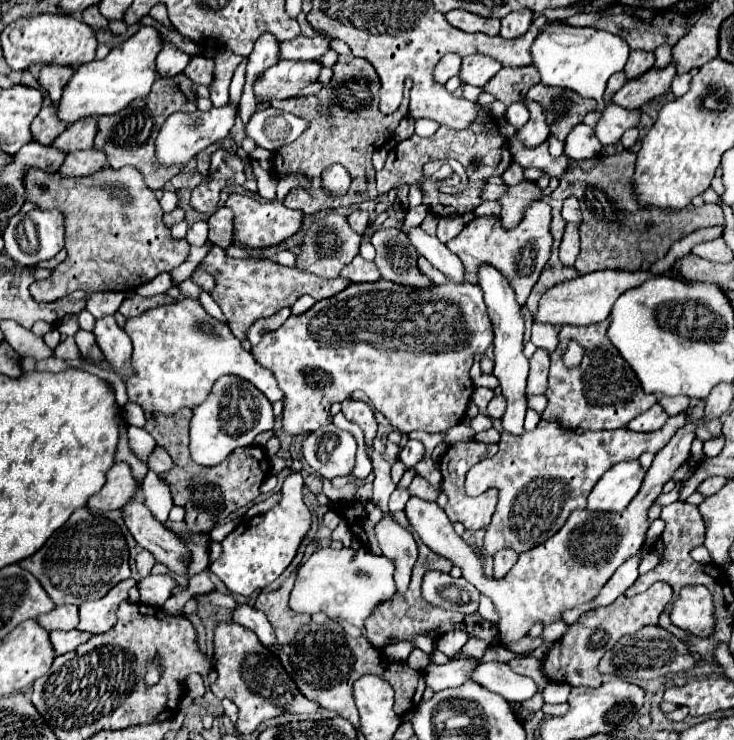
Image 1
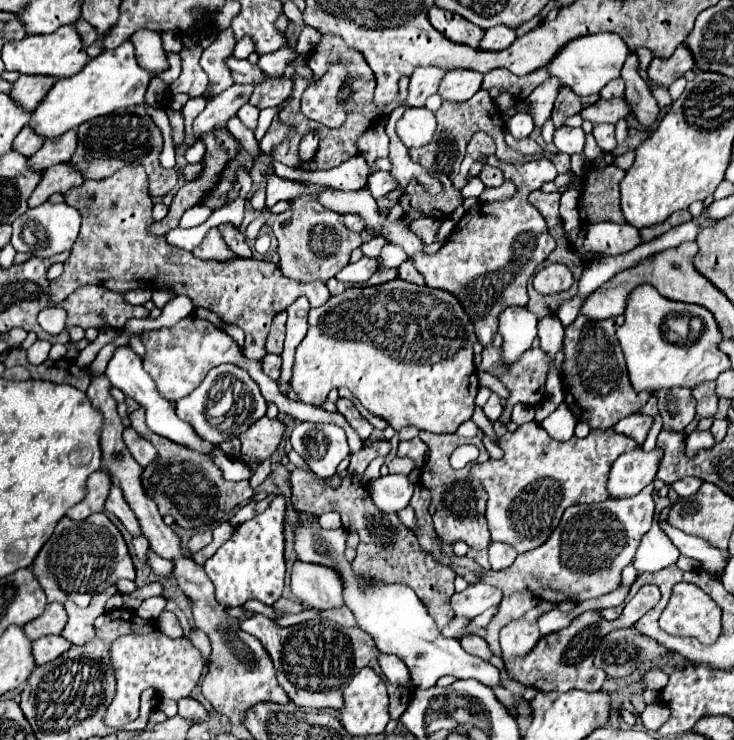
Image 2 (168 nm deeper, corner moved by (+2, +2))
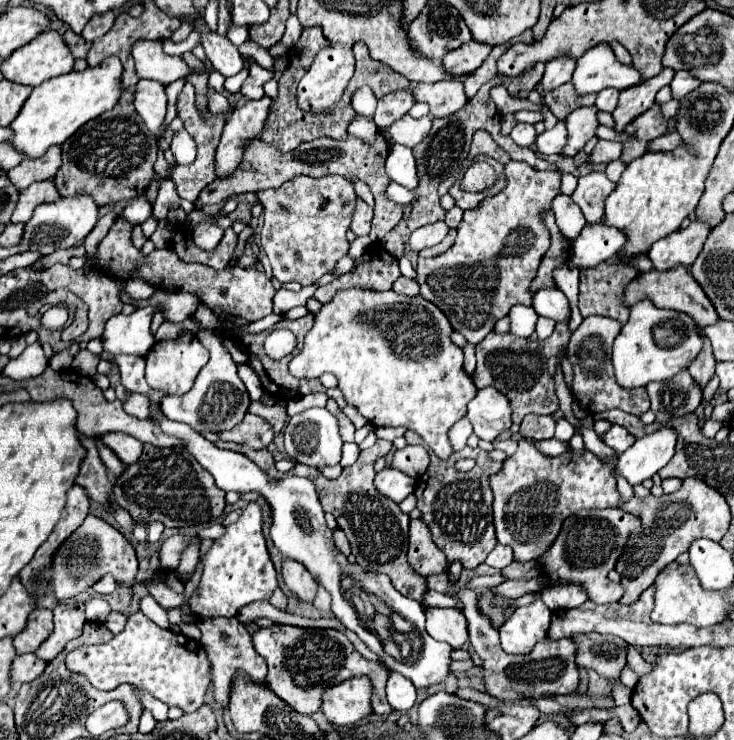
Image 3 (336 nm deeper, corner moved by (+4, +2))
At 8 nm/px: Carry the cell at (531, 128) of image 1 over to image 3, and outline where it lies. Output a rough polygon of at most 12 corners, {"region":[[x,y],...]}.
{"region":[[558,56],[546,64],[542,90],[558,88],[572,80],[574,58]]}

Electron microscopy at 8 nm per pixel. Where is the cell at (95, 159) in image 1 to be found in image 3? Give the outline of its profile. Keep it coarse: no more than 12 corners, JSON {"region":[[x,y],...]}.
{"region":[[52,180],[20,192],[10,222],[26,224],[38,204],[60,198]]}

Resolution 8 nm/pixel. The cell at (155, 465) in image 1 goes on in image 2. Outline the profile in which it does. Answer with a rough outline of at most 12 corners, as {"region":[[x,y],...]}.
{"region":[[132,426],[124,442],[140,466],[156,460],[156,448]]}

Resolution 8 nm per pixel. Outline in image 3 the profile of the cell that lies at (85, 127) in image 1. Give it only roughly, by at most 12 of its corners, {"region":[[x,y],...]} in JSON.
{"region":[[60,146],[38,160],[24,158],[8,172],[24,190],[32,182],[50,180],[62,164]]}

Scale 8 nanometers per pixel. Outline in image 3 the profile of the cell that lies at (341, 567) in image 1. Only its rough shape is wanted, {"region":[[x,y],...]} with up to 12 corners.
{"region":[[282,560],[282,578],[292,594],[312,602],[318,582],[296,560]]}

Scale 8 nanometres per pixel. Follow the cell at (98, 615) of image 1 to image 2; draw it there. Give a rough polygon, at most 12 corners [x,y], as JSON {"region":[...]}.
{"region":[[110,586],[92,598],[88,608],[64,602],[68,624],[62,636],[82,646],[96,636],[94,620],[118,590]]}

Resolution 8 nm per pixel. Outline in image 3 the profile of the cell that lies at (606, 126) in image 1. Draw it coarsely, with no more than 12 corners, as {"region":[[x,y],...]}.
{"region":[[598,140],[588,164],[608,164],[622,154],[620,142]]}

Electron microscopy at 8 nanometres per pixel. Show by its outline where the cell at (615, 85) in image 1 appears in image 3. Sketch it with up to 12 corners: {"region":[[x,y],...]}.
{"region":[[614,88],[598,92],[594,106],[612,112],[620,92]]}

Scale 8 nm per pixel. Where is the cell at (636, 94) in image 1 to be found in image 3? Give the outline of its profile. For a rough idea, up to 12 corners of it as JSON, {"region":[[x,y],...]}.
{"region":[[576,108],[566,118],[562,156],[574,158],[598,128],[596,108]]}

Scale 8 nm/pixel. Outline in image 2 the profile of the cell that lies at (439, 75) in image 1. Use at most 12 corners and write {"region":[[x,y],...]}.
{"region":[[416,68],[406,108],[424,106],[438,92],[442,68]]}

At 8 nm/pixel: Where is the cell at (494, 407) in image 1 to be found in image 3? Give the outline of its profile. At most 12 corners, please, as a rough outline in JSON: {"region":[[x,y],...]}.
{"region":[[486,386],[470,400],[466,418],[480,440],[510,429],[507,397]]}

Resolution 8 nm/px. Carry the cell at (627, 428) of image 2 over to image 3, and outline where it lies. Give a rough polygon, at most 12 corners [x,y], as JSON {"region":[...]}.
{"region":[[612,426],[602,442],[618,454],[634,444],[634,436]]}

